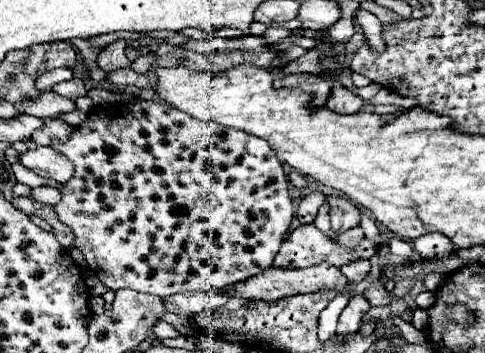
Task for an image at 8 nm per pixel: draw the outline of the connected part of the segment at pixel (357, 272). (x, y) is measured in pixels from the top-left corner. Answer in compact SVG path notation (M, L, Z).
M357 259L357 261L351 261L351 263L343 265L341 267L341 273L347 277L349 287L353 289L361 279L365 279L365 277L367 277L369 269L371 269L371 263L369 263L367 259Z

